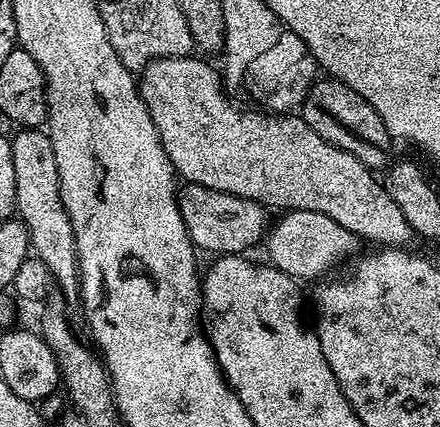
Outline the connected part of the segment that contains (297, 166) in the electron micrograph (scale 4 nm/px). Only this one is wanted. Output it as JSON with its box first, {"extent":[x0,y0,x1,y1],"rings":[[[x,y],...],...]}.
{"extent":[139,55,415,247],"rings":[[[190,55],[188,57],[160,57],[145,66],[139,73],[141,98],[151,115],[151,119],[155,123],[155,127],[159,131],[159,139],[163,143],[163,151],[167,151],[173,168],[177,171],[178,178],[184,179],[191,185],[211,187],[215,191],[223,191],[231,195],[239,195],[243,199],[258,201],[259,204],[273,211],[288,211],[290,209],[319,211],[323,215],[335,219],[335,223],[339,223],[339,227],[347,227],[347,231],[351,231],[362,242],[374,241],[374,246],[377,247],[405,247],[410,244],[409,240],[414,240],[415,234],[410,223],[407,223],[407,219],[403,217],[398,204],[395,203],[385,189],[382,178],[374,170],[366,167],[359,159],[355,159],[355,155],[351,155],[347,151],[343,151],[339,147],[327,143],[327,139],[323,139],[323,135],[315,135],[315,131],[311,131],[311,127],[307,127],[307,123],[300,115],[278,115],[276,112],[268,111],[258,111],[259,113],[256,113],[253,109],[236,109],[233,106],[232,99],[228,97],[230,94],[223,84],[222,74],[217,69],[213,70],[207,62],[200,61],[197,57],[201,58],[197,55]]]}

